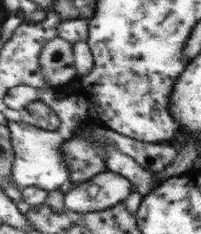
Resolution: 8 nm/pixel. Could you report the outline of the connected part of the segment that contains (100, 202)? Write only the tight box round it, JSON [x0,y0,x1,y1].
[65,171,131,213]

